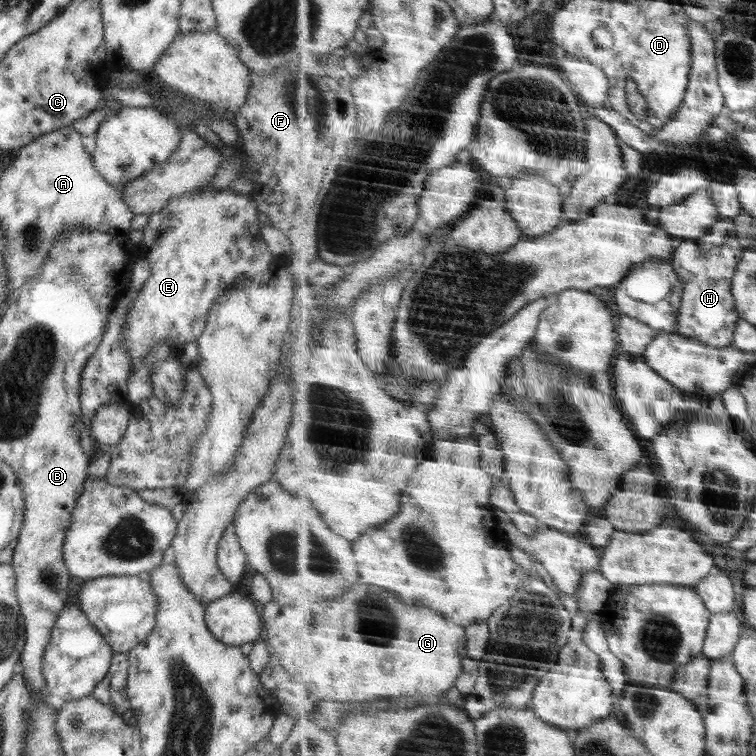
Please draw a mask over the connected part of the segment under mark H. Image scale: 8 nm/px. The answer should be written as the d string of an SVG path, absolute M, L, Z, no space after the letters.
M722 218L700 240L684 242L676 252L676 270L680 270L685 293L679 318L681 335L700 339L715 347L734 345L735 334L742 320L733 290L733 281L743 261L746 245L738 240L738 228L732 218Z

